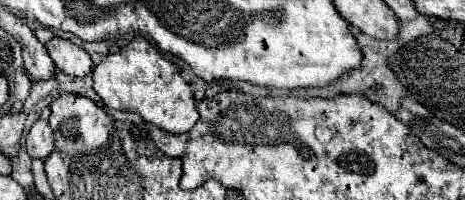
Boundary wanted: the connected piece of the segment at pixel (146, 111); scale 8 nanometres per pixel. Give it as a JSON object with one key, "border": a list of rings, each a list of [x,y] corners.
{"border":[[[136,37],[122,51],[108,55],[92,69],[92,77],[94,91],[106,107],[136,113],[144,121],[168,133],[186,133],[198,121],[196,101],[190,85],[182,79],[178,69],[144,37]]]}

